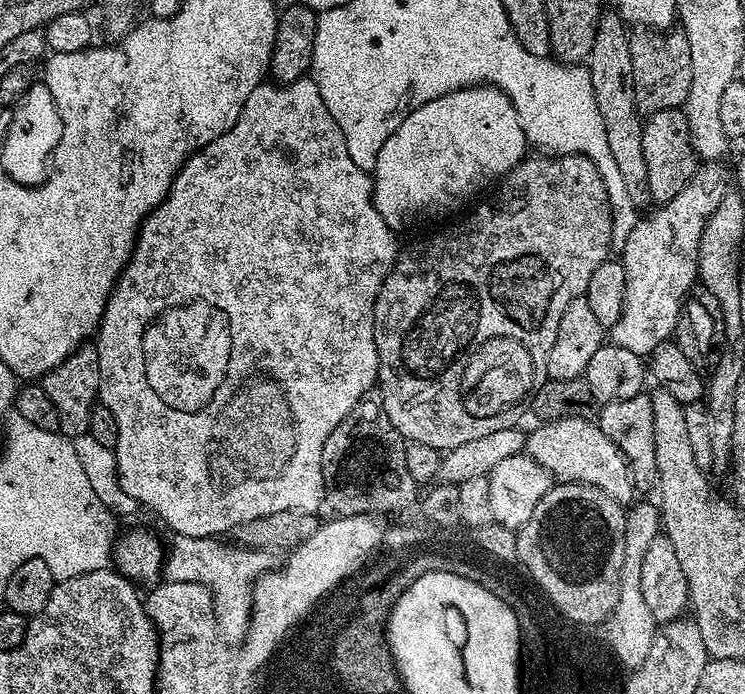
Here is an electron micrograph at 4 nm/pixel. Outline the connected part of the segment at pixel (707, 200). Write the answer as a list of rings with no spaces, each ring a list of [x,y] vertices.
[[[704,162],[701,163],[696,170],[695,175],[692,178],[692,182],[686,187],[679,191],[674,198],[665,201],[656,212],[652,213],[650,216],[637,219],[634,230],[630,230],[630,238],[626,238],[626,242],[622,245],[622,263],[624,269],[626,270],[626,298],[622,302],[622,318],[618,318],[616,325],[610,329],[610,340],[611,343],[622,346],[622,350],[630,350],[634,354],[638,354],[641,358],[647,357],[650,353],[657,348],[663,340],[669,339],[675,333],[676,323],[680,317],[680,308],[684,304],[684,301],[688,299],[688,293],[693,291],[694,285],[698,280],[698,252],[700,250],[700,243],[702,242],[702,232],[706,226],[706,222],[709,221],[717,210],[718,206],[721,205],[722,198],[728,193],[728,186],[726,186],[726,176],[728,180],[728,174],[723,170],[724,167],[718,162]]]

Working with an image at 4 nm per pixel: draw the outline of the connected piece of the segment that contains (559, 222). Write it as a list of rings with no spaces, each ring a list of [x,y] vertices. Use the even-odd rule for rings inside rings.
[[[532,154],[521,160],[507,176],[499,181],[496,193],[484,200],[457,228],[449,232],[436,232],[397,255],[390,274],[382,282],[376,295],[374,306],[374,342],[378,350],[378,399],[383,404],[394,430],[405,441],[422,446],[434,446],[447,450],[454,446],[463,446],[465,442],[474,442],[485,434],[494,434],[494,430],[515,428],[521,422],[524,412],[529,411],[534,394],[548,379],[546,362],[550,358],[550,346],[558,334],[558,322],[562,310],[570,306],[576,296],[584,295],[586,286],[590,286],[590,274],[598,270],[603,260],[609,259],[608,248],[612,243],[612,210],[608,202],[608,191],[598,174],[598,166],[589,156],[556,156],[549,158],[544,154]]]

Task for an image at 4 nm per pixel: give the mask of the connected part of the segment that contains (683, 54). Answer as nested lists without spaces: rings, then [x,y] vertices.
[[[683,31],[636,34],[631,42],[636,108],[645,117],[653,116],[658,110],[683,109],[686,94],[690,94],[690,42],[686,42]]]

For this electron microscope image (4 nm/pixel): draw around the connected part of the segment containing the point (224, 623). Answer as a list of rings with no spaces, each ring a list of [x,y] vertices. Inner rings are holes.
[[[201,536],[193,539],[192,572],[190,578],[199,584],[205,584],[212,592],[212,608],[216,611],[216,625],[220,634],[229,642],[239,642],[248,632],[250,619],[250,585],[273,567],[267,551],[237,546],[235,543],[219,544],[219,539]]]

